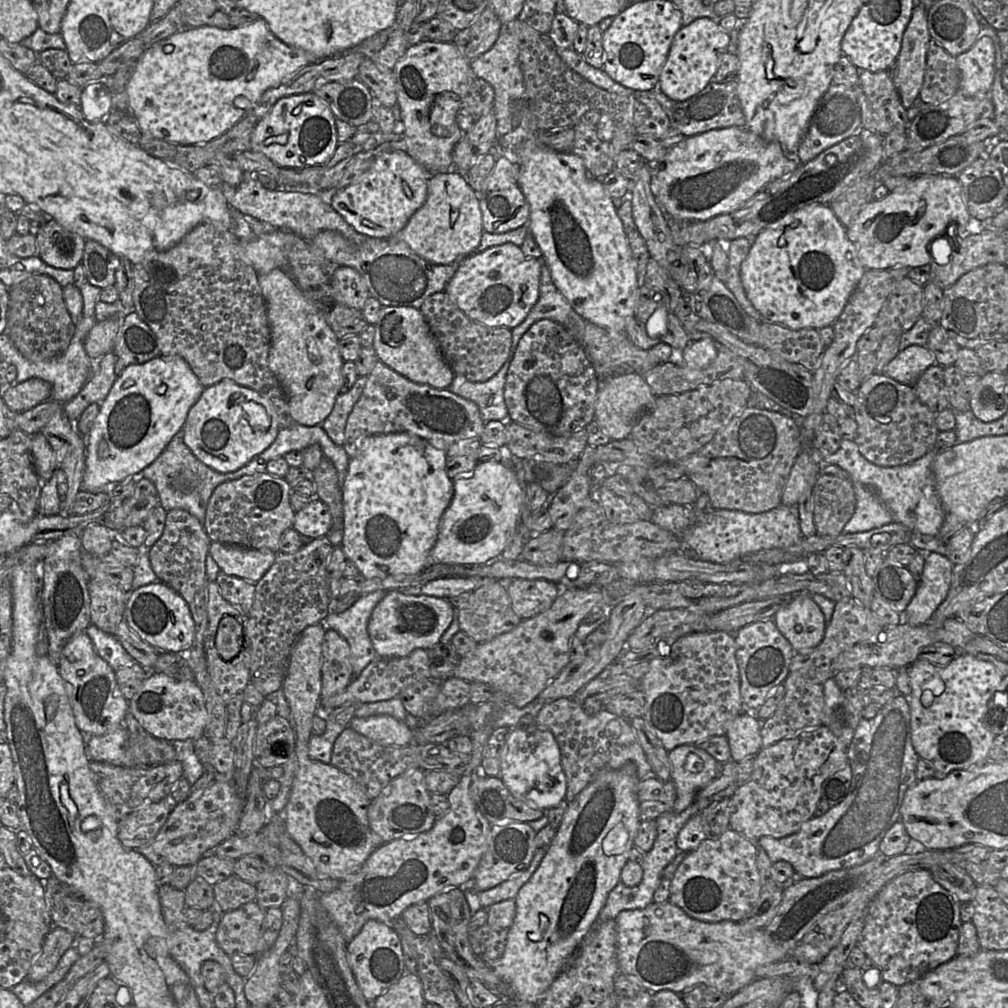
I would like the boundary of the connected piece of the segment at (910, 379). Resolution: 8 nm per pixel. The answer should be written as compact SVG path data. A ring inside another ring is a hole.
M911 345L900 351L885 366L882 374L901 384L913 386L920 375L935 364L935 358L928 348Z

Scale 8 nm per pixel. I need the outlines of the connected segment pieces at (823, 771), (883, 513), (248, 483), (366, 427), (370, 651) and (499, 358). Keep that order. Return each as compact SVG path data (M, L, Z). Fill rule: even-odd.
M824 725L762 747L754 756L754 769L750 779L740 785L729 798L729 828L753 842L758 842L762 836L782 838L797 832L805 821L814 816L816 806L822 798L824 781L849 763L847 748L848 746Z
M852 480L852 485L856 506L852 517L843 527L843 533L869 531L893 522L890 511L871 489L855 480Z
M255 473L222 482L213 492L203 526L212 542L250 549L280 551L283 533L293 526L296 511L291 505L292 486L284 477Z
M377 361L359 400L352 409L345 427L344 449L350 459L360 452L360 445L369 436L408 432L427 440L447 453L458 454L458 444L480 438L485 421L478 406L448 388L438 389L419 384Z
M377 590L361 595L360 598L342 613L329 612L322 621L327 629L343 636L350 646L354 677L379 658L368 634L368 622L375 606L386 595L386 590Z
M445 291L427 297L419 310L454 374L461 374L471 381L486 381L496 374L507 360L512 344L511 329L490 327L472 320L460 310Z

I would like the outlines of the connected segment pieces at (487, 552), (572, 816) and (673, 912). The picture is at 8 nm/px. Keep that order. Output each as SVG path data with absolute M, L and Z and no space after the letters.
M494 461L481 462L477 463L470 474L457 477L453 481L454 495L442 516L437 540L430 552L431 562L474 565L485 564L500 558L516 533L518 516L525 501L525 493L512 467Z
M626 766L618 770L610 770L597 777L592 783L583 789L573 801L569 803L562 823L559 826L556 836L546 852L544 859L531 878L522 886L514 899L516 904L516 914L513 924L508 929L508 938L505 951L493 967L493 971L514 990L513 1001L502 1000L502 1002L532 1003L536 1005L536 1003L543 998L543 995L546 993L557 975L564 969L566 963L573 956L574 952L579 948L583 938L596 924L609 893L621 881L622 869L629 861L629 854L634 846L634 839L636 838L638 828L641 823L639 803L636 795L636 786L638 783L639 780L637 779L631 766Z
M670 901L664 903L652 902L643 909L622 911L616 917L615 921L617 927L617 958L621 973L635 976L640 981L644 989L652 993L661 990L671 990L677 994L680 994L694 988L697 985L705 985L707 987L715 988L722 993L734 994L756 979L755 970L758 966L781 961L787 957L790 957L790 954L786 953L768 936L765 929L754 929L747 927L743 923L727 920L714 923L703 922L690 917L682 909Z

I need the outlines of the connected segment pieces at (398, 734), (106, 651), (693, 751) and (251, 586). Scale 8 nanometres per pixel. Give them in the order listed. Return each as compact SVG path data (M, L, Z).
M390 715L354 717L348 726L382 745L407 746L413 739L413 730Z
M92 623L87 627L86 633L99 656L108 662L115 672L136 663L113 634L104 632Z
M681 745L669 751L670 780L675 785L673 812L680 813L696 799L696 794L718 774L719 762L695 745Z
M220 570L216 583L225 600L241 613L249 615L254 603L257 582L249 582L237 576L227 575Z

